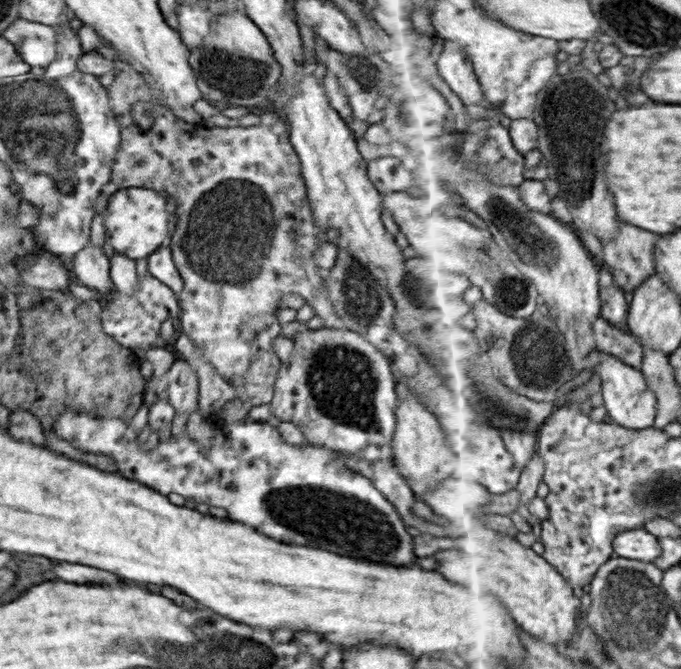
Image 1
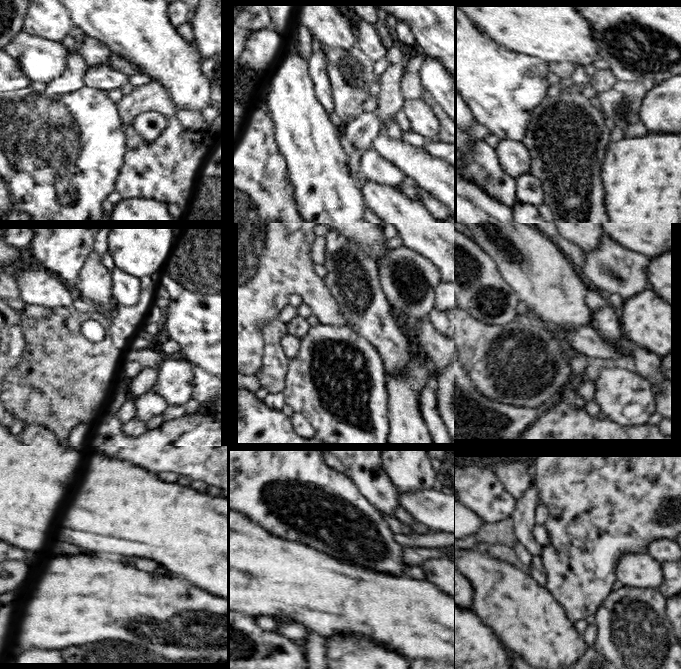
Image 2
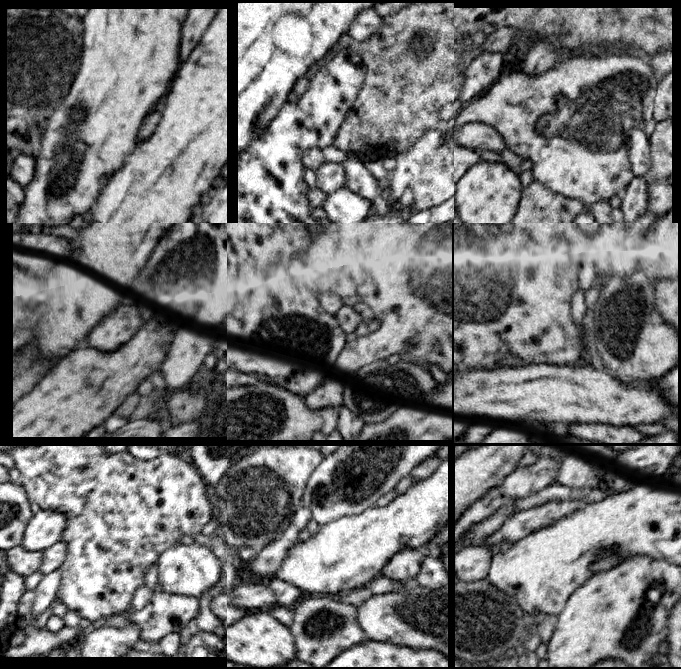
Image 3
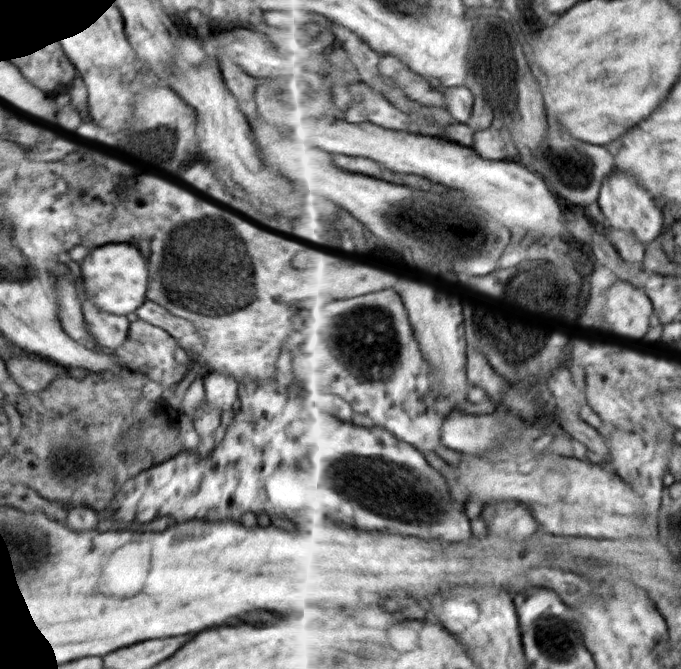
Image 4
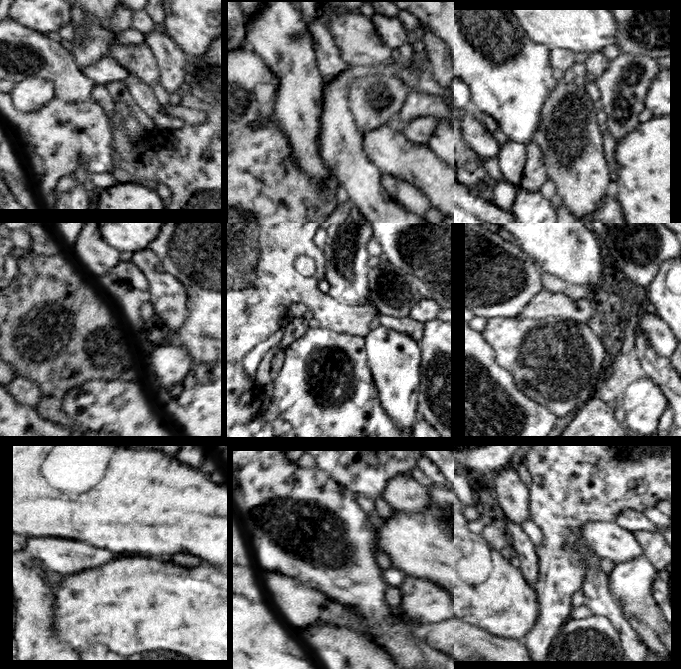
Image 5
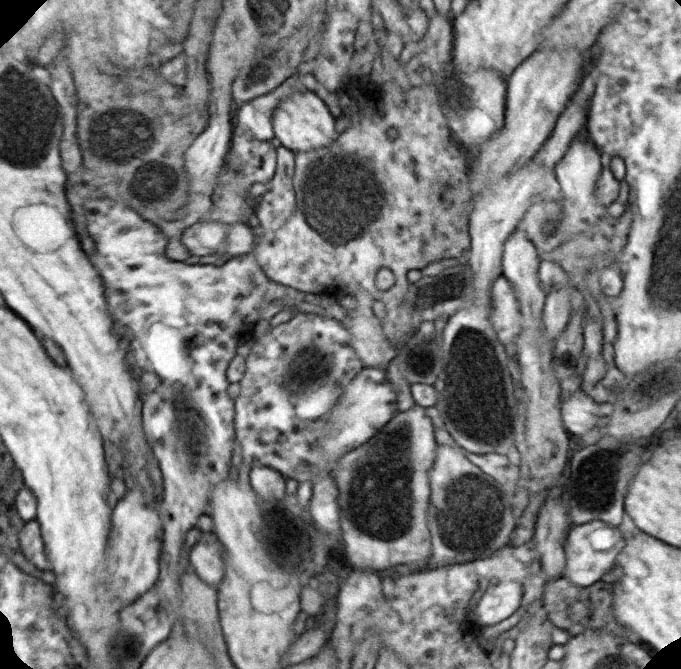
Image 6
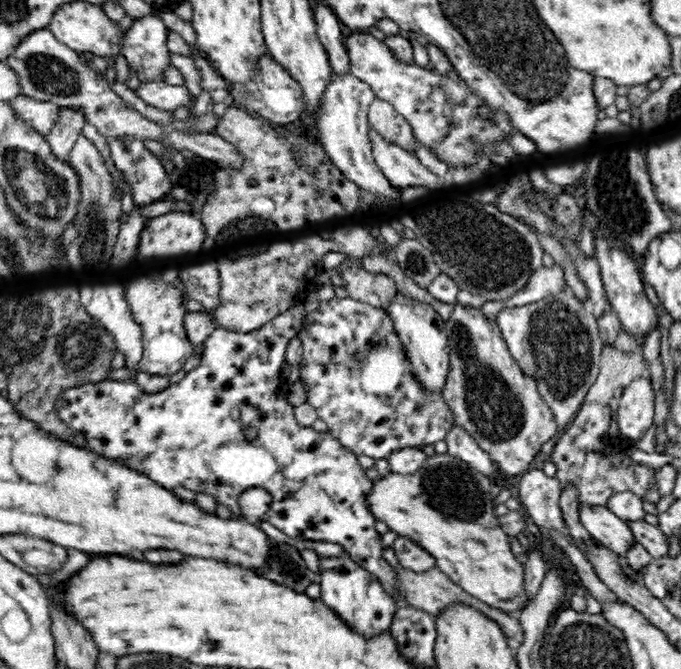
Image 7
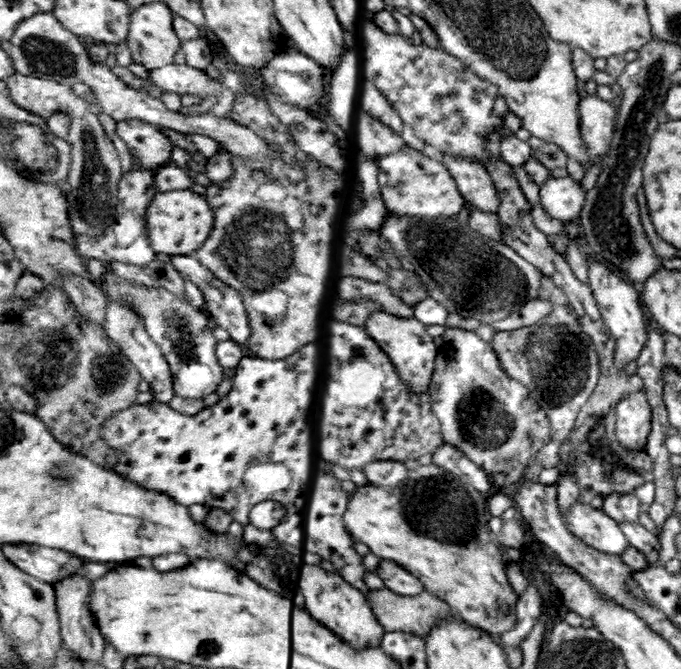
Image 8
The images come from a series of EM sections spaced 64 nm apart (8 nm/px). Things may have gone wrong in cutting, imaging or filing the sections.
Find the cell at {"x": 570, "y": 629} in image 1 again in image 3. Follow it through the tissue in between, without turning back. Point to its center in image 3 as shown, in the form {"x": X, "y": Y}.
{"x": 73, "y": 399}

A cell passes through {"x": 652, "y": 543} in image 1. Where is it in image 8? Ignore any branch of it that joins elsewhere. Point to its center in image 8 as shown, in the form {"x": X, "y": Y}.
{"x": 593, "y": 526}

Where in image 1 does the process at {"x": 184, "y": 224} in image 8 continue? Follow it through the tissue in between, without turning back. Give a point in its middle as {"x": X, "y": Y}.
{"x": 136, "y": 223}

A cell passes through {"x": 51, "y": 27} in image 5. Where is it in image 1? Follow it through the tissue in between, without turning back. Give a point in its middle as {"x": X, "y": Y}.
{"x": 41, "y": 3}

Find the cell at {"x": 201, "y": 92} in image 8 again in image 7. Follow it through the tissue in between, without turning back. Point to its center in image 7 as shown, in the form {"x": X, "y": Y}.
{"x": 164, "y": 95}

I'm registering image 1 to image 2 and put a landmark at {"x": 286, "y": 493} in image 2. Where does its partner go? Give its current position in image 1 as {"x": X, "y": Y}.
{"x": 288, "y": 500}

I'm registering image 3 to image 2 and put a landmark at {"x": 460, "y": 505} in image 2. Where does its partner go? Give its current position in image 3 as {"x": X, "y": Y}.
{"x": 189, "y": 376}

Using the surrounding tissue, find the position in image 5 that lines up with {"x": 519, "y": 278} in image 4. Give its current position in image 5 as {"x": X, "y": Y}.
{"x": 541, "y": 331}

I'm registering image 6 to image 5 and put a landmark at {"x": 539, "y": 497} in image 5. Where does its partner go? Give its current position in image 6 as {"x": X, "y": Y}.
{"x": 378, "y": 610}

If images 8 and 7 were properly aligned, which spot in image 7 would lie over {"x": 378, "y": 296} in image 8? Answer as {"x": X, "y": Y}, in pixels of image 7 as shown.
{"x": 394, "y": 273}

